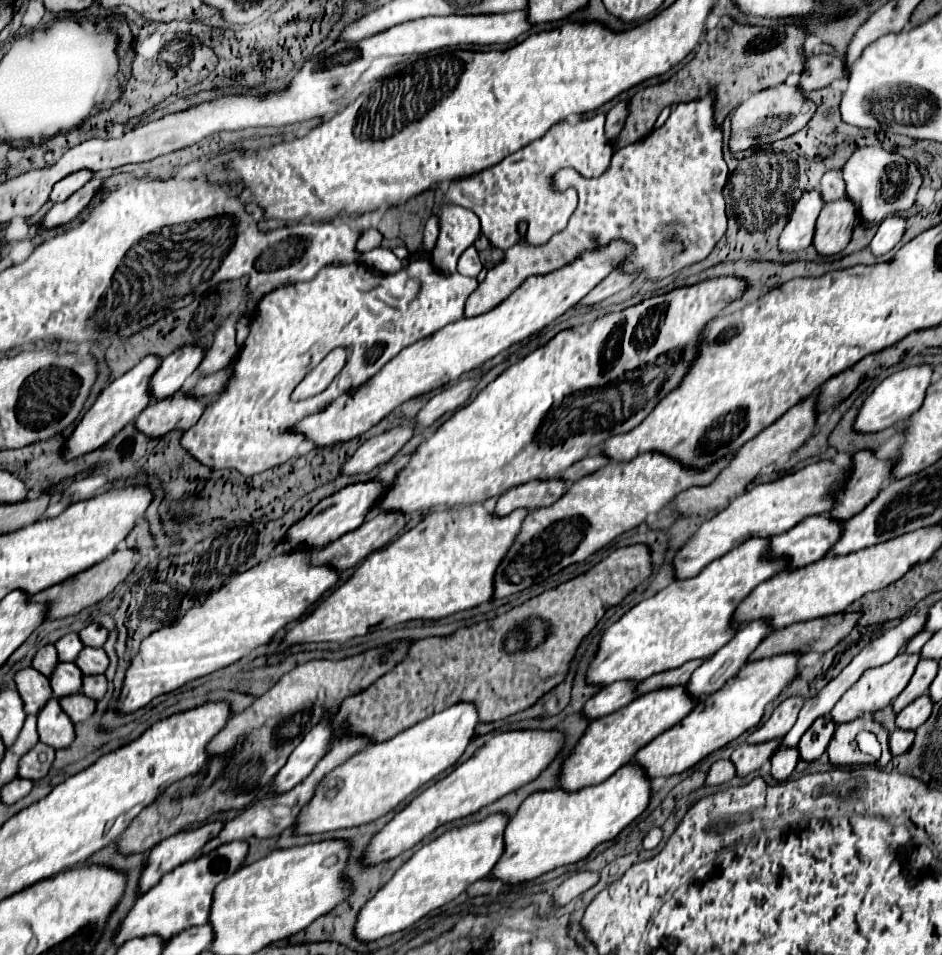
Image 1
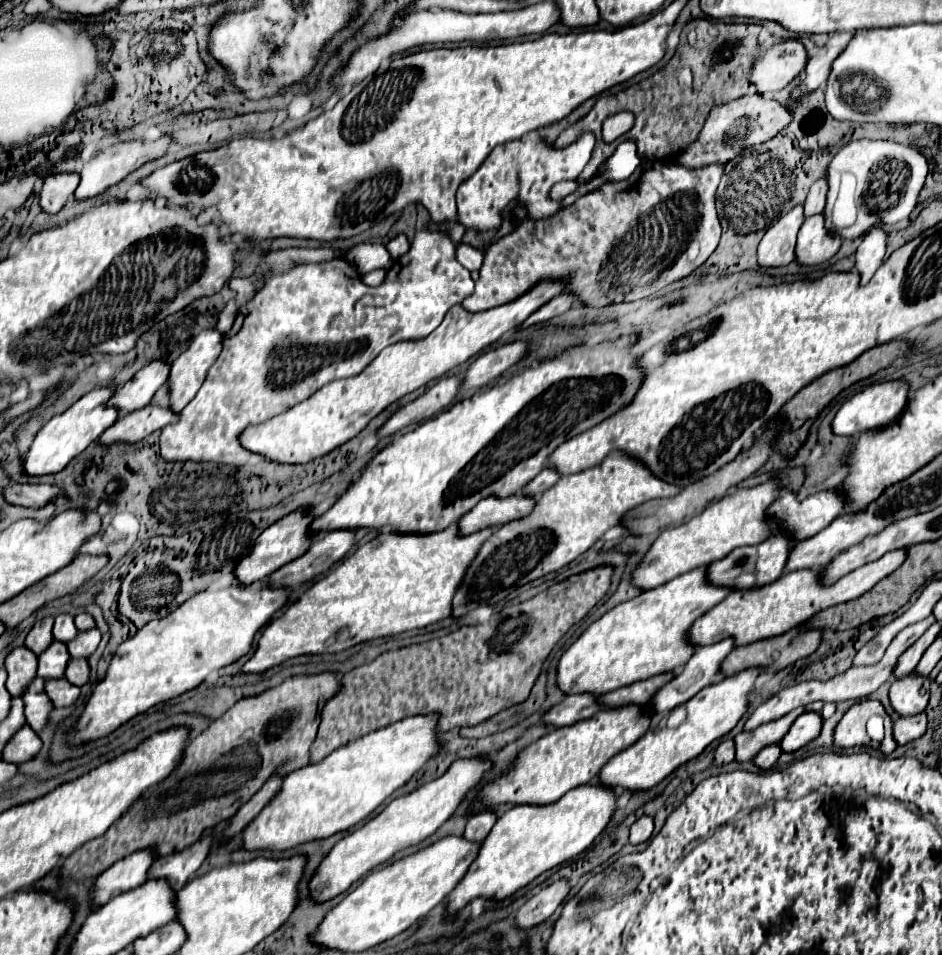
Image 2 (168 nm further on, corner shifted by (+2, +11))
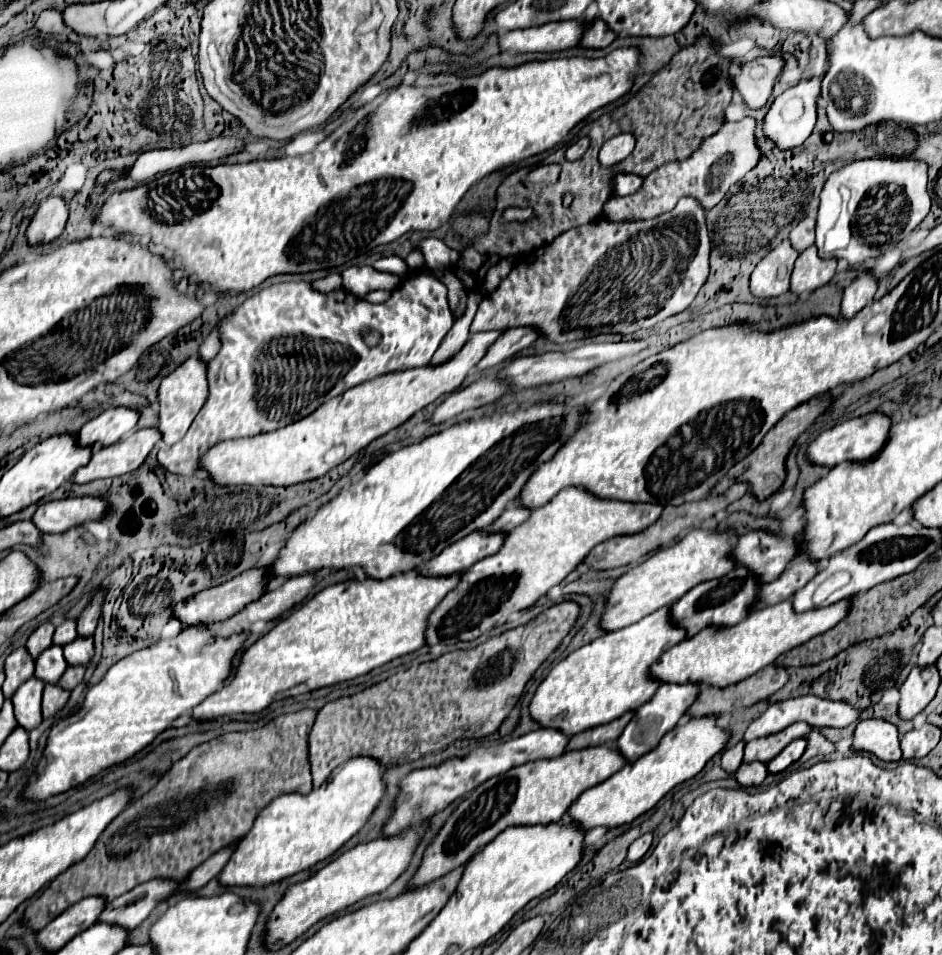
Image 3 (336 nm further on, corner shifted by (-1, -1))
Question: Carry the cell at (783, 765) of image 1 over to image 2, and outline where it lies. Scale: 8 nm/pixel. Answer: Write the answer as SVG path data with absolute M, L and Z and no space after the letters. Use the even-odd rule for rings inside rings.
M778 744L766 746L764 750L760 750L760 752L756 754L754 764L756 764L758 768L762 768L762 770L770 770L770 768L772 768L772 764L778 760L778 756L780 756L780 754L782 754L782 750L780 750L780 746L778 746Z

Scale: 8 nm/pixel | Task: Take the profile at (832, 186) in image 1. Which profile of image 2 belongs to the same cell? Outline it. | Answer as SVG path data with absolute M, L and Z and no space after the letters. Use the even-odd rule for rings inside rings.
M820 178L818 182L812 184L804 200L804 218L820 214L824 210L824 202L826 202L826 178Z

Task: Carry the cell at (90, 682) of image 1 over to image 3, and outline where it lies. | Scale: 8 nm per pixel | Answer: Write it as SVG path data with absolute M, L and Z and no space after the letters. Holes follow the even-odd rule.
M69 666L59 680L59 686L63 690L73 690L83 680L83 674L85 674L85 666Z

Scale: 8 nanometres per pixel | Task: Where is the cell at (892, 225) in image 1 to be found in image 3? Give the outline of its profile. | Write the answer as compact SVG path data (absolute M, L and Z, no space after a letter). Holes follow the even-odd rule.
M871 270L859 272L859 276L843 290L841 316L843 318L855 316L865 304L873 302L875 292L877 292L877 276L873 276Z

